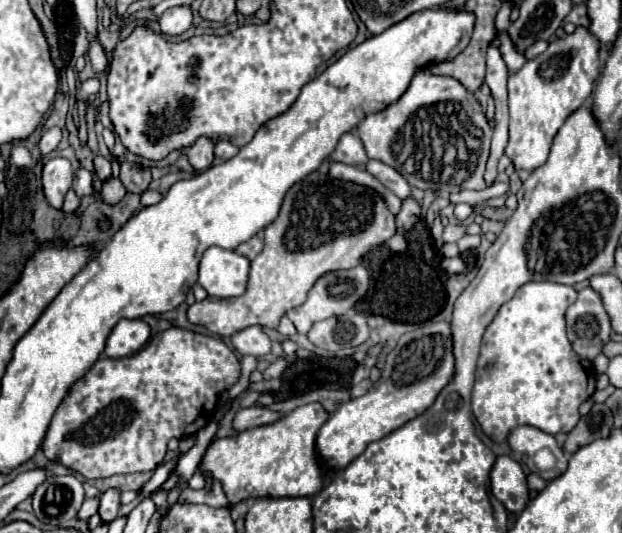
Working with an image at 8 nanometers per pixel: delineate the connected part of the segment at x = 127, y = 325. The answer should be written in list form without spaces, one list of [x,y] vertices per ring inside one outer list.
[[[122,319],[118,325],[112,329],[104,355],[110,359],[124,359],[134,355],[136,351],[142,349],[142,345],[150,339],[150,327],[142,319]]]

